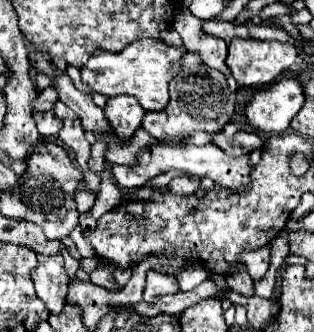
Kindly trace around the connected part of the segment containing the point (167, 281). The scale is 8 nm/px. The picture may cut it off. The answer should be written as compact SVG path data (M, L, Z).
M153 269L147 271L147 285L145 285L145 293L143 293L143 299L147 303L155 301L157 297L171 295L177 291L179 291L179 285L177 285L175 277L167 275L167 273L155 273Z

